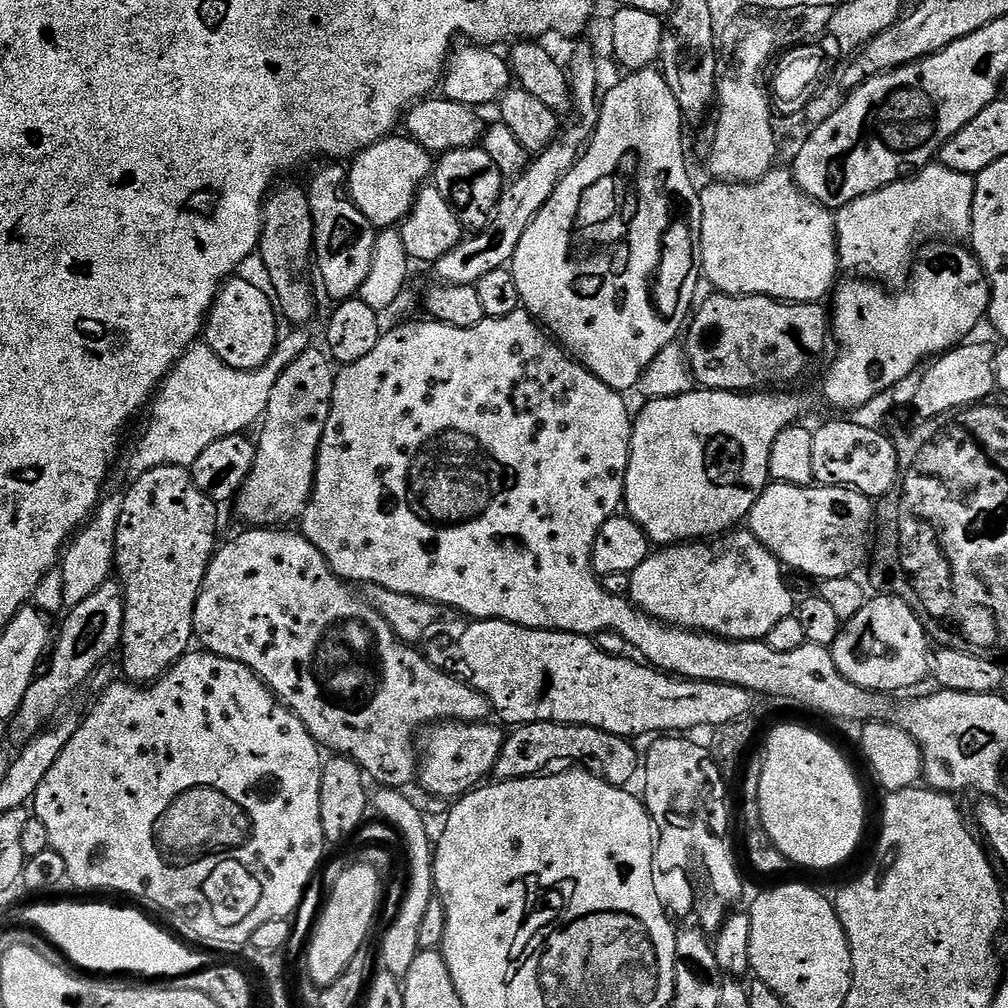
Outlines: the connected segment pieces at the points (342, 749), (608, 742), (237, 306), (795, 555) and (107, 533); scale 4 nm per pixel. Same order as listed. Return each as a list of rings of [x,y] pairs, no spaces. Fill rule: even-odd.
[[[252,526],[248,532],[240,532],[229,544],[221,543],[217,547],[215,556],[208,563],[208,569],[204,575],[204,584],[198,594],[198,602],[192,617],[192,627],[195,639],[200,640],[199,647],[205,652],[213,652],[215,656],[241,660],[241,662],[255,672],[275,694],[277,700],[289,708],[294,715],[306,726],[306,730],[316,743],[329,748],[329,753],[348,757],[349,760],[360,767],[365,777],[372,776],[377,785],[385,788],[403,789],[404,784],[413,783],[418,772],[418,744],[414,737],[429,724],[438,724],[441,720],[460,720],[463,724],[478,724],[487,721],[490,716],[490,705],[488,699],[478,690],[470,685],[457,680],[455,676],[438,670],[428,660],[427,655],[415,652],[411,643],[399,640],[394,630],[382,618],[382,614],[363,595],[355,592],[357,589],[351,583],[345,582],[333,572],[332,567],[320,551],[306,539],[299,531],[280,532],[284,530],[273,530],[268,526]]]
[[[522,724],[513,727],[505,735],[504,745],[498,754],[498,760],[494,769],[494,776],[497,781],[521,780],[527,776],[539,776],[545,771],[547,764],[556,764],[559,760],[574,758],[581,760],[581,765],[587,766],[595,775],[608,784],[617,786],[631,785],[631,780],[638,776],[638,756],[632,749],[631,739],[615,736],[609,732],[603,732],[597,728],[587,728],[581,724]]]
[[[229,278],[221,283],[216,301],[208,311],[208,319],[204,321],[202,340],[218,358],[222,358],[222,362],[226,362],[226,366],[234,370],[254,370],[274,354],[282,328],[276,325],[278,309],[273,297],[248,280],[236,279]]]
[[[769,483],[763,494],[758,498],[758,502],[754,502],[751,512],[746,517],[747,527],[751,532],[760,539],[762,543],[776,556],[781,565],[787,566],[789,569],[797,568],[800,572],[805,572],[808,576],[817,576],[817,581],[823,582],[830,578],[842,578],[843,576],[852,576],[860,567],[865,567],[866,561],[870,556],[870,541],[874,536],[874,504],[867,496],[863,496],[860,492],[855,492],[852,488],[830,488],[827,486],[794,486],[793,484],[777,484]]]
[[[101,499],[87,524],[73,535],[70,543],[63,549],[62,559],[58,564],[60,572],[60,596],[69,609],[86,602],[98,586],[110,579],[116,562],[116,523],[120,517],[120,500]]]

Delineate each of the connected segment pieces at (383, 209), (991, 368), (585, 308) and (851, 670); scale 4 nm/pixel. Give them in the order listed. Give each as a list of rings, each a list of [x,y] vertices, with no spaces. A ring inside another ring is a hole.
[[[393,134],[356,153],[351,157],[347,170],[348,193],[358,210],[366,214],[372,227],[377,230],[396,228],[410,214],[417,194],[425,187],[427,180],[424,179],[433,175],[434,156],[411,136]]]
[[[965,342],[953,348],[952,351],[943,353],[923,369],[918,394],[911,402],[911,407],[916,409],[918,414],[917,417],[929,420],[934,416],[955,412],[958,408],[976,406],[987,401],[989,399],[987,396],[991,392],[995,393],[997,391],[997,349],[995,347],[991,348],[988,344],[972,343]]]
[[[659,67],[638,68],[629,71],[625,76],[628,77],[618,81],[605,96],[603,93],[598,104],[596,130],[587,141],[586,151],[577,159],[576,165],[560,177],[546,206],[542,206],[530,226],[526,226],[526,234],[522,234],[516,253],[510,261],[523,311],[530,313],[543,325],[573,360],[594,373],[602,382],[606,382],[606,386],[621,394],[628,394],[631,388],[633,391],[639,385],[646,366],[650,366],[650,362],[654,362],[654,358],[658,358],[658,354],[662,354],[666,346],[677,343],[679,336],[676,335],[685,331],[686,321],[694,308],[694,286],[702,278],[701,269],[698,267],[702,206],[698,184],[692,181],[692,176],[688,173],[688,160],[684,157],[686,114],[678,106],[678,98],[674,98],[674,90],[670,90]]]
[[[873,595],[841,627],[838,638],[831,646],[832,657],[838,670],[851,684],[857,684],[871,692],[896,694],[899,688],[912,688],[930,676],[933,657],[928,656],[930,637],[914,609],[897,596]],[[890,644],[890,658],[882,658]]]

